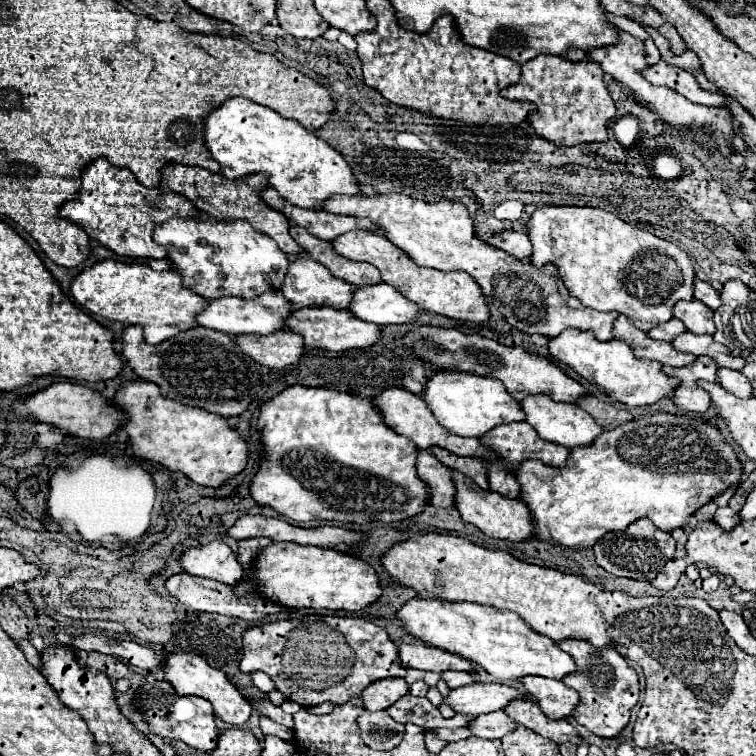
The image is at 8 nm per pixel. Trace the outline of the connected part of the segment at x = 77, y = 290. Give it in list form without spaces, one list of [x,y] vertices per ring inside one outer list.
[[[97,262],[73,280],[71,294],[77,304],[91,314],[143,326],[147,344],[161,344],[183,330],[197,328],[197,314],[207,308],[207,300],[191,288],[185,288],[183,278],[179,278],[177,272],[155,272],[147,264],[137,262]]]

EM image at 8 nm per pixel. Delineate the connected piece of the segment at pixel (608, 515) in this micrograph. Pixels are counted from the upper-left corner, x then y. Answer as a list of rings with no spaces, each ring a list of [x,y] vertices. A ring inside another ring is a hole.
[[[651,414],[635,418],[613,430],[605,430],[591,446],[571,450],[565,468],[553,468],[539,460],[525,460],[515,472],[521,484],[521,500],[533,512],[537,538],[569,548],[591,548],[603,534],[625,530],[641,518],[649,518],[659,530],[683,528],[689,518],[727,488],[741,484],[743,462],[721,430],[703,418]]]

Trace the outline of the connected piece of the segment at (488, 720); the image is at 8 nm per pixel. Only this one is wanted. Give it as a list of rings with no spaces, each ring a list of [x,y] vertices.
[[[503,710],[481,714],[469,726],[469,730],[481,738],[503,738],[505,734],[513,732],[515,728],[517,728],[517,722],[511,720]]]

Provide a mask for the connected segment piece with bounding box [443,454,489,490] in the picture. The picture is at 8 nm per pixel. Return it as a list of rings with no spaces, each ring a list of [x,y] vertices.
[[[447,454],[443,456],[443,464],[465,474],[467,478],[471,478],[477,486],[481,486],[483,490],[489,490],[489,484],[487,484],[487,466],[481,462],[481,460],[475,460],[475,458],[459,458],[455,454]]]

